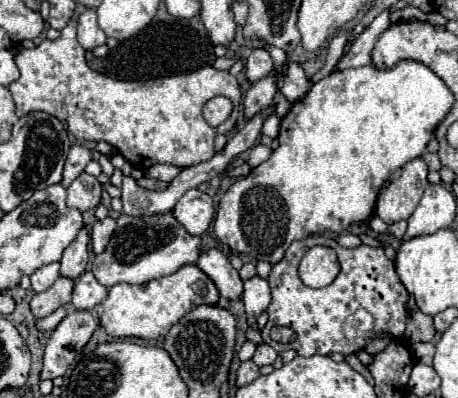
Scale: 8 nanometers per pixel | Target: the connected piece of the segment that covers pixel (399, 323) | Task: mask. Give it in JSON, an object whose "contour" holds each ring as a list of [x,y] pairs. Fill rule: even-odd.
{"contour":[[[312,235],[312,237],[306,237],[306,239],[294,241],[286,249],[284,257],[272,267],[268,283],[270,283],[270,289],[272,289],[272,303],[268,307],[268,323],[262,329],[262,337],[278,353],[286,351],[286,349],[294,349],[302,357],[328,355],[328,353],[350,355],[350,353],[356,353],[358,349],[362,349],[368,339],[372,339],[380,333],[392,333],[396,339],[404,337],[410,293],[400,283],[400,279],[394,271],[394,263],[386,257],[382,247],[358,245],[356,249],[344,249],[334,241],[334,237]],[[316,245],[332,247],[338,255],[338,261],[340,261],[338,277],[324,289],[306,287],[298,277],[300,259],[304,257],[304,253],[308,249],[312,249]],[[358,309],[366,309],[368,313],[374,315],[374,319],[376,319],[374,329],[364,333],[364,335],[358,335],[356,339],[346,339],[342,329],[344,329],[346,321]],[[276,325],[290,327],[296,333],[296,341],[286,343],[286,345],[272,341],[270,339],[270,329],[276,327]]]}

